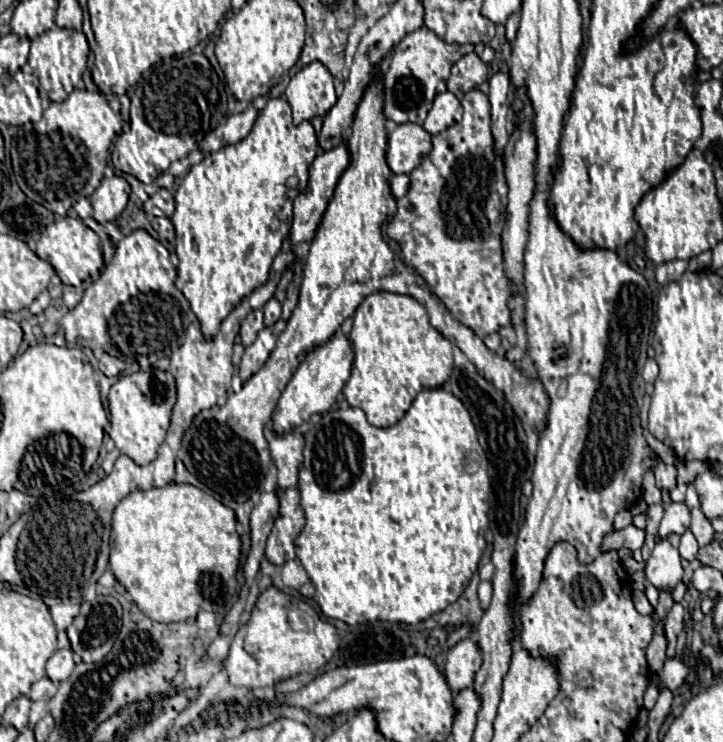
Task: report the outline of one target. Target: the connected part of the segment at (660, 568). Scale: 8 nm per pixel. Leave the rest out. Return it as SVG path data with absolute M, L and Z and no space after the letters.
M663 538L651 552L651 560L645 566L647 578L655 588L673 590L675 584L683 578L681 556L667 538Z

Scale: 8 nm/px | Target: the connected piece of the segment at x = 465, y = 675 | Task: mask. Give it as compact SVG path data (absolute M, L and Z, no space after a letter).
M471 638L459 640L455 646L449 648L445 676L455 694L473 684L475 672L481 668L481 662L483 662L481 648Z

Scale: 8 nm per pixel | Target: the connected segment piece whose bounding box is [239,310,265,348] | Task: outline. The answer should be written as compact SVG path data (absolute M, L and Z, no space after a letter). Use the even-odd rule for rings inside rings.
M261 310L251 312L251 314L243 320L243 324L241 324L241 332L239 332L241 344L247 348L247 346L255 340L255 336L259 334L259 330L261 330L263 326L265 326L265 324L263 324L263 312L261 312Z

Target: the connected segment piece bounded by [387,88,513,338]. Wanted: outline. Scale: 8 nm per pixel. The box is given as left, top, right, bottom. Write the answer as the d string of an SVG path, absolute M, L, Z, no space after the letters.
M475 88L475 90L471 90L471 92L467 92L467 94L463 96L461 104L463 104L463 120L461 120L459 124L447 128L445 132L435 134L435 136L433 136L433 150L431 150L429 156L421 162L421 166L411 172L411 176L409 176L409 178L411 178L409 192L407 192L403 198L397 200L397 214L395 214L395 218L393 218L393 220L389 222L389 226L387 226L387 236L389 236L391 240L395 240L395 242L401 244L403 262L405 262L405 264L411 264L411 266L425 278L425 282L429 284L431 292L447 306L447 310L455 316L455 320L459 320L463 326L471 328L471 330L475 332L475 336L485 338L487 334L497 332L499 328L511 324L511 310L509 310L509 306L507 306L507 300L509 300L509 296L513 294L513 288L511 288L509 280L507 280L505 274L503 274L503 254L501 254L501 230L503 230L503 220L501 220L501 216L503 216L503 196L507 194L507 182L505 182L503 160L497 156L497 152L495 152L495 140L493 140L493 136L491 136L491 114L489 114L491 106L489 106L487 96L485 96L481 90Z

